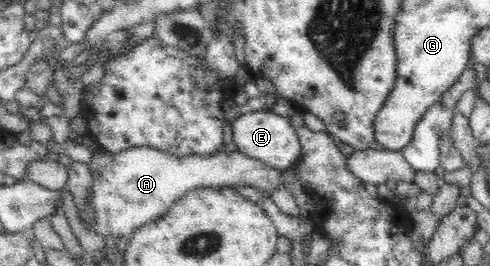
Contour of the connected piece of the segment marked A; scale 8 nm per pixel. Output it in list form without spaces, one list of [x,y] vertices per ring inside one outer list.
[[[134,146],[116,153],[100,148],[99,151],[92,154],[87,165],[92,176],[90,190],[90,202],[92,203],[90,205],[93,207],[93,218],[95,219],[94,227],[90,229],[101,236],[111,236],[115,241],[121,238],[128,240],[131,234],[141,228],[143,224],[159,220],[176,200],[197,187],[252,186],[271,193],[275,188],[284,186],[281,184],[283,171],[279,171],[263,161],[247,157],[237,150],[227,153],[224,146],[216,153],[206,157],[195,153],[177,157],[177,155],[171,155],[151,146]]]

